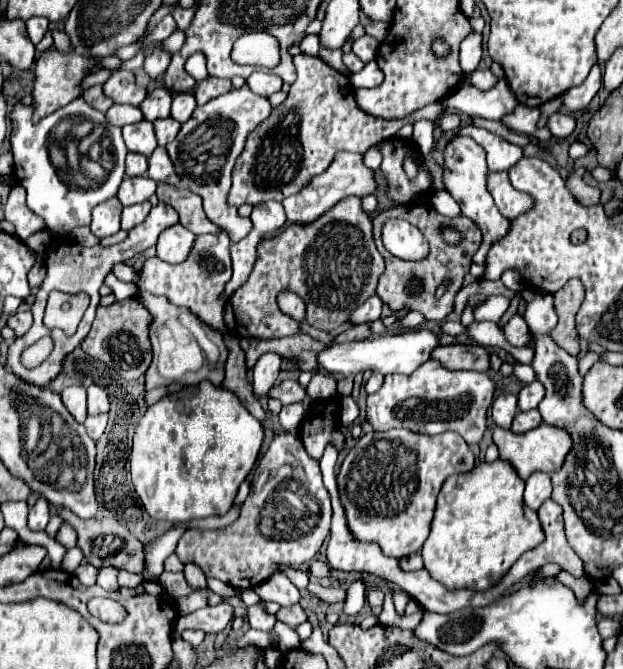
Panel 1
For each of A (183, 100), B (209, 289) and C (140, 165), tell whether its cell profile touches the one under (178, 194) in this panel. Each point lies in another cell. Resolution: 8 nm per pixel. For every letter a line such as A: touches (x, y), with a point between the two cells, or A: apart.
A: apart
B: touches (209, 232)
C: apart

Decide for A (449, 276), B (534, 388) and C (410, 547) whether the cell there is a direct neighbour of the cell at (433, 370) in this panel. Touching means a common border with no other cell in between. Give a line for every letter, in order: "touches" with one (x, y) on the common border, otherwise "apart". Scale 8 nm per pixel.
A: apart
B: apart
C: touches (427, 433)

